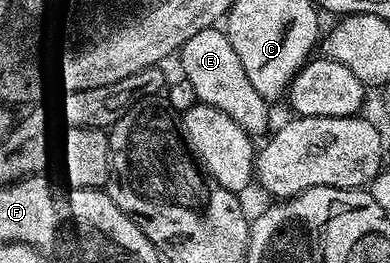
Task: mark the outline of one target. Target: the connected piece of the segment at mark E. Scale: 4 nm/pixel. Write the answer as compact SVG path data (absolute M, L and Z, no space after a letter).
M213 27L206 31L198 31L198 35L186 39L186 43L180 48L178 60L180 60L181 67L184 68L183 76L194 87L197 98L203 104L218 107L218 111L230 115L230 119L234 119L234 123L241 125L250 135L257 135L256 133L262 132L267 127L269 102L254 87L250 75L246 75L246 67L242 65L238 51L234 51L228 34L223 28Z

